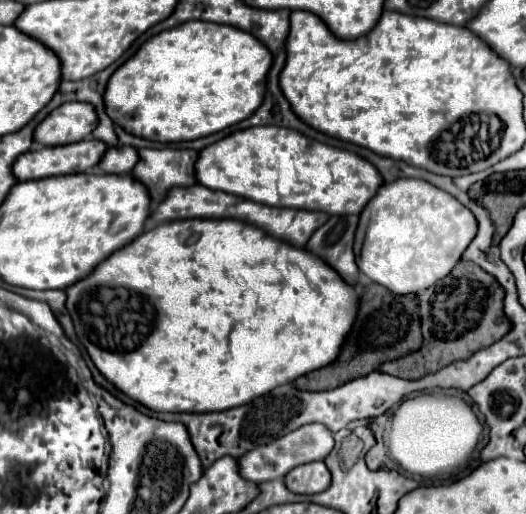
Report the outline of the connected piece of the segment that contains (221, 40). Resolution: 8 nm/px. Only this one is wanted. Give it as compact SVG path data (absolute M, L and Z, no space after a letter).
M185 22L149 38L137 54L133 54L111 78L105 90L105 106L109 118L125 132L159 142L197 140L221 132L241 120L247 120L259 106L267 88L267 72L273 64L273 54L249 32L215 24L215 22Z

